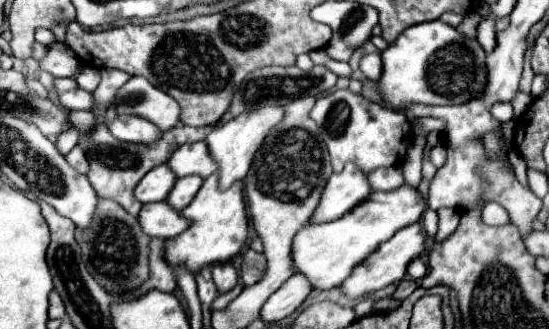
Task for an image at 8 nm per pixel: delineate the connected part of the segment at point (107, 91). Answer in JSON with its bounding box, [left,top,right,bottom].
[95,69,131,109]

